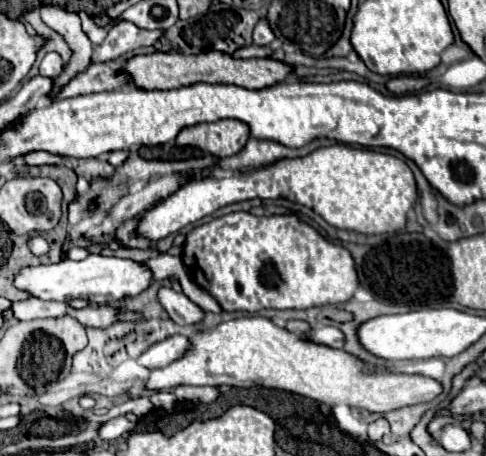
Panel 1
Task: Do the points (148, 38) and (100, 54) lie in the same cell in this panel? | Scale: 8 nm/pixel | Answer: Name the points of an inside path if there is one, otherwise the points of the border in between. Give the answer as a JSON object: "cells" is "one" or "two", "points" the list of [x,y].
{"cells":"one","points":[[107,54]]}

